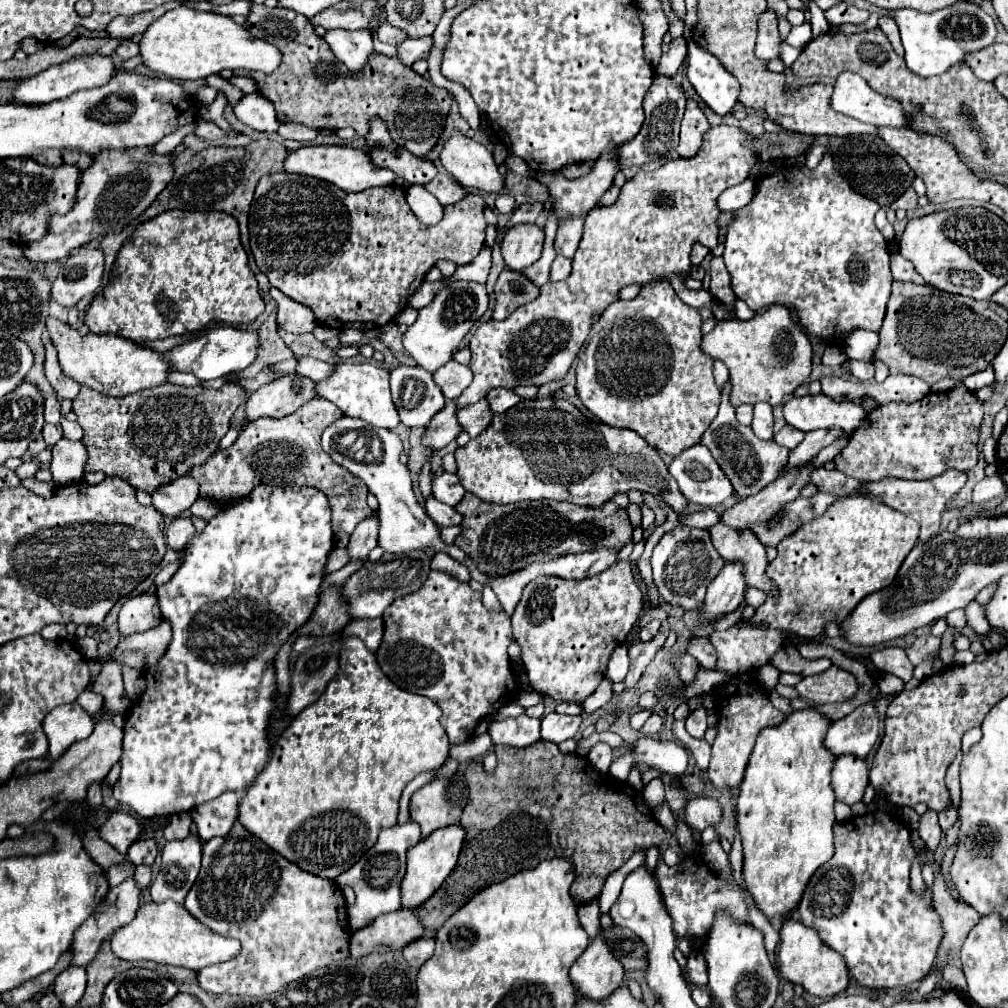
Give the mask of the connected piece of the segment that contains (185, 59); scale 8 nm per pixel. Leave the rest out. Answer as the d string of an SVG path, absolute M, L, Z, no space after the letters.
M186 6L168 10L144 32L140 54L144 58L144 66L154 70L158 76L174 80L198 80L222 70L238 68L272 74L282 62L282 54L276 46L260 38L252 38L252 34L248 34L248 30L236 24L230 16L200 12Z

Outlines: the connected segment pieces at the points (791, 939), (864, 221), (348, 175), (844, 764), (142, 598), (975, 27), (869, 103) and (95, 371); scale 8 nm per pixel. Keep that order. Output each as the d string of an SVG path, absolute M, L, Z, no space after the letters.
M788 918L784 922L776 952L780 960L780 968L778 968L780 976L792 984L802 986L812 996L832 998L832 996L842 994L850 986L850 976L848 976L848 970L840 954L836 954L832 948L828 950L828 946L822 944L822 940L816 936L816 930L804 926L796 918Z
M828 152L814 170L806 166L782 168L762 176L752 202L734 212L726 230L724 262L732 276L736 298L744 300L754 312L762 312L774 304L790 306L800 324L826 344L840 346L844 334L854 328L878 332L892 292L890 246L874 224L878 208L874 200L852 190L846 178L834 168L832 154Z
M316 144L302 146L288 154L288 158L284 160L284 170L332 182L346 192L360 192L360 190L366 190L372 186L394 184L394 180L396 180L396 174L392 174L392 170L384 170L384 168L376 166L372 162L372 158L368 158L368 152L356 150L350 146L316 146Z
M838 756L832 768L832 790L838 802L848 806L862 800L868 786L868 766L856 756Z
M140 594L140 596L128 598L118 614L120 638L124 639L131 634L154 628L160 620L162 618L160 618L156 596Z
M960 2L930 14L908 8L894 10L890 16L900 28L902 44L906 48L906 66L918 76L936 76L946 72L952 64L962 62L964 54L990 46L996 36L994 20L978 4L972 2Z
M842 72L832 94L832 108L874 126L908 126L900 102L874 92L858 74Z
M52 316L48 318L46 328L58 348L58 360L64 374L76 380L78 384L90 386L106 396L116 396L116 398L128 396L132 392L140 392L164 384L170 376L168 366L160 362L160 352L134 344L132 340L124 340L116 334L92 334L92 332L82 336L70 324Z

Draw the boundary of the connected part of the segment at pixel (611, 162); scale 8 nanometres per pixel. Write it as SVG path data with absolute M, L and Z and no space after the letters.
M604 150L604 154L596 160L592 172L582 176L582 178L576 178L576 180L568 180L560 172L536 174L536 180L540 180L550 190L550 194L554 198L554 212L558 214L560 220L566 218L566 216L586 216L596 206L600 196L614 184L614 176L620 170L616 166L616 154L618 154L618 150Z

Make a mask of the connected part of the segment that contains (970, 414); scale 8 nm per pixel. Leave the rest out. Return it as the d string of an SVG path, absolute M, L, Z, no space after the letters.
M966 386L942 394L930 392L914 404L890 402L864 418L834 462L840 472L862 482L876 482L886 476L928 480L950 468L970 470L978 462L980 424L982 404Z

